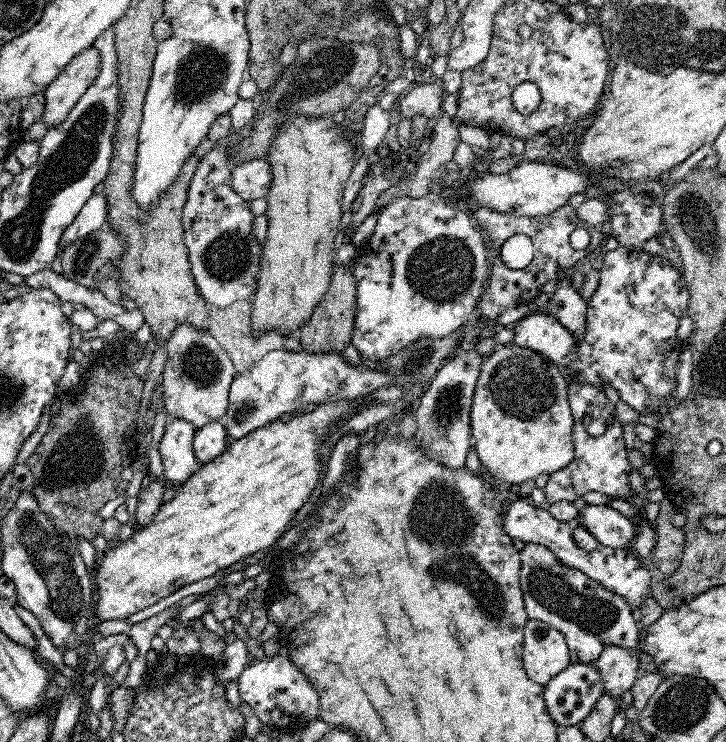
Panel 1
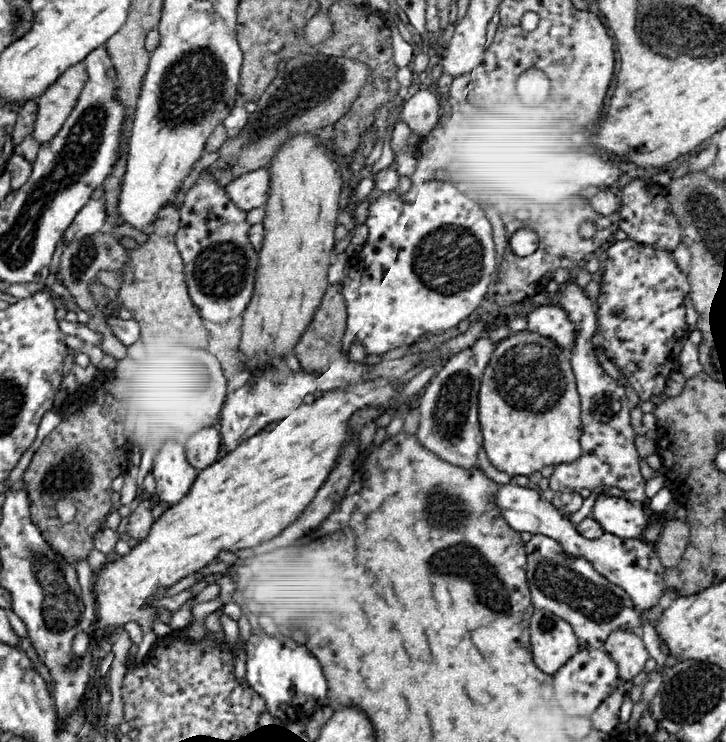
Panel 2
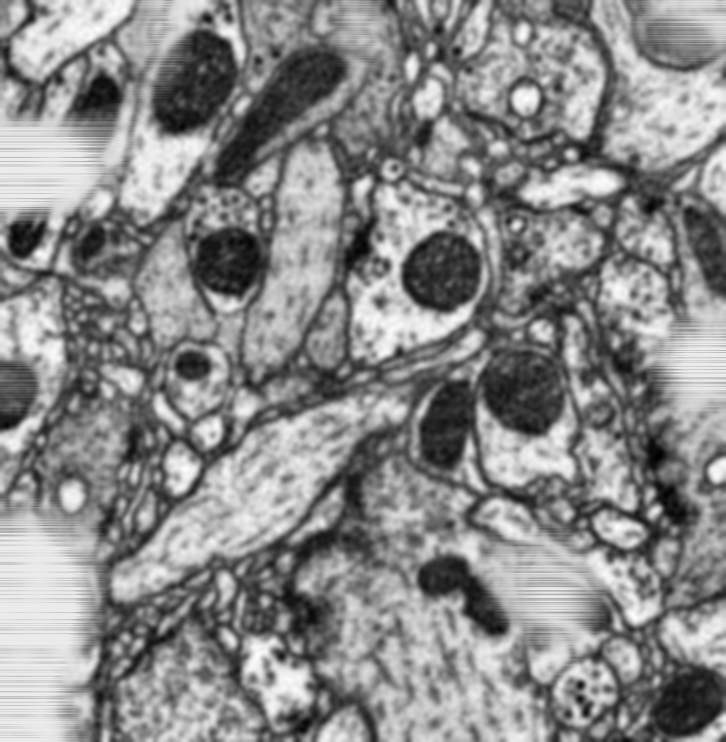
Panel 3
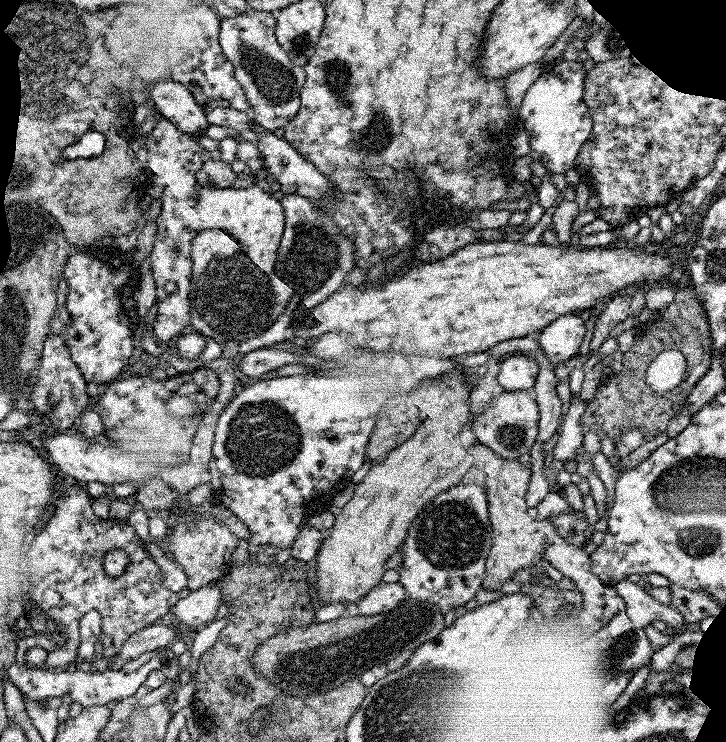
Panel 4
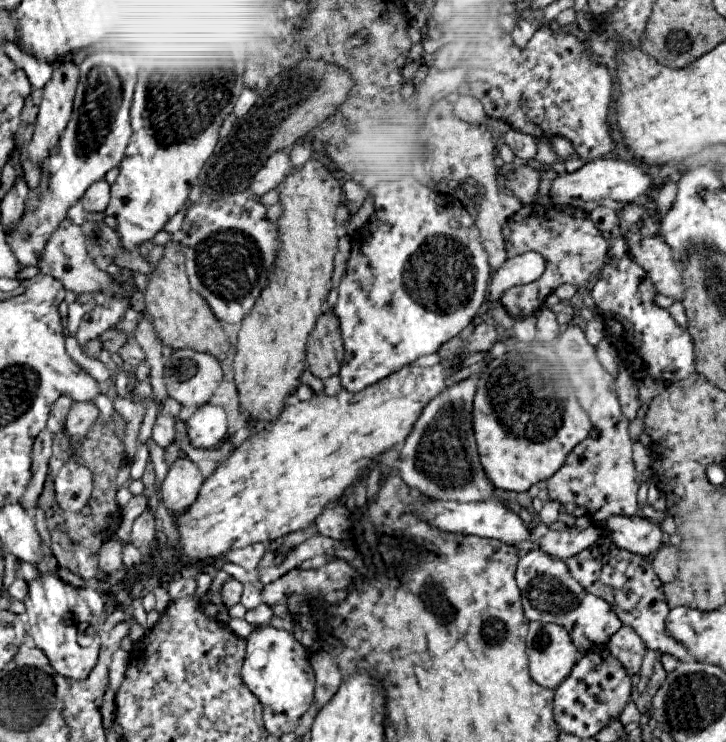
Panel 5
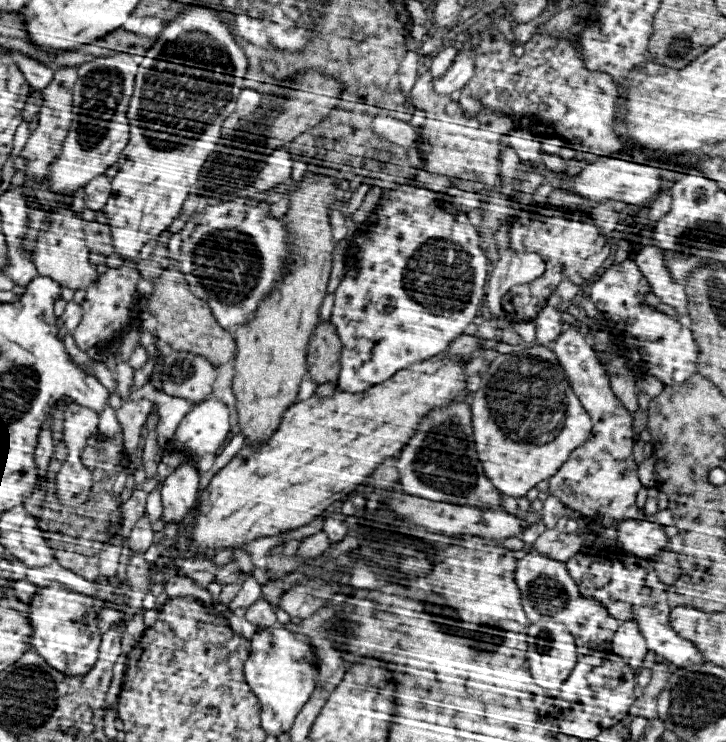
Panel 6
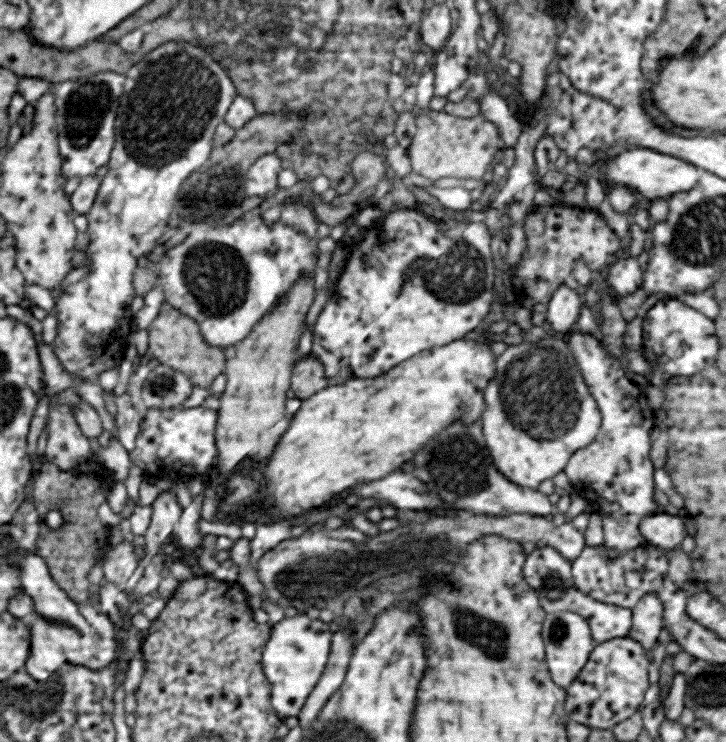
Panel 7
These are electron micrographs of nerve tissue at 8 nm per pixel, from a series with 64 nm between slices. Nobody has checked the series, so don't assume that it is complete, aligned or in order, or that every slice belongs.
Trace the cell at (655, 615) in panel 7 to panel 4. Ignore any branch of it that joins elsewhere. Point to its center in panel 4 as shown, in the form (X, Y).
(229, 0)

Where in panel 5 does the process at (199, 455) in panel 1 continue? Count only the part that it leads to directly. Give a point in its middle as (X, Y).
(207, 429)

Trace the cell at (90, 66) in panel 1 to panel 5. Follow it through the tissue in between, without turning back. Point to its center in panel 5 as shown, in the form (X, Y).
(55, 113)

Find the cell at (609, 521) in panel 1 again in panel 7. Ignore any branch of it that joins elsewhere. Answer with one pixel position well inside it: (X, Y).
(666, 533)

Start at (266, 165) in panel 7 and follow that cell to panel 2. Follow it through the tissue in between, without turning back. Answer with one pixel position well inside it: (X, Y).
(253, 190)

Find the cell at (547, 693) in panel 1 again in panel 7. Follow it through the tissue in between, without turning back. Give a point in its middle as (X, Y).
(612, 687)

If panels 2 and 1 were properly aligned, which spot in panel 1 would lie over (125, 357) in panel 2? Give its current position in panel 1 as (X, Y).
(131, 346)

